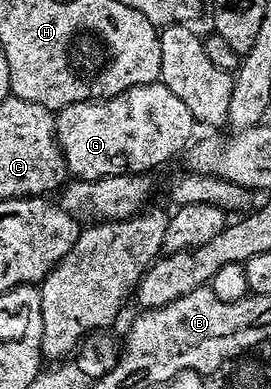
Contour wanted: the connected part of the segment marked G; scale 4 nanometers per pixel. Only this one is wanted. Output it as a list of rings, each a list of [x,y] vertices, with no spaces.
[[[159,82],[131,88],[108,100],[71,104],[59,109],[55,118],[60,153],[66,158],[69,173],[82,180],[148,174],[151,168],[183,153],[193,139],[194,121],[186,102]]]

